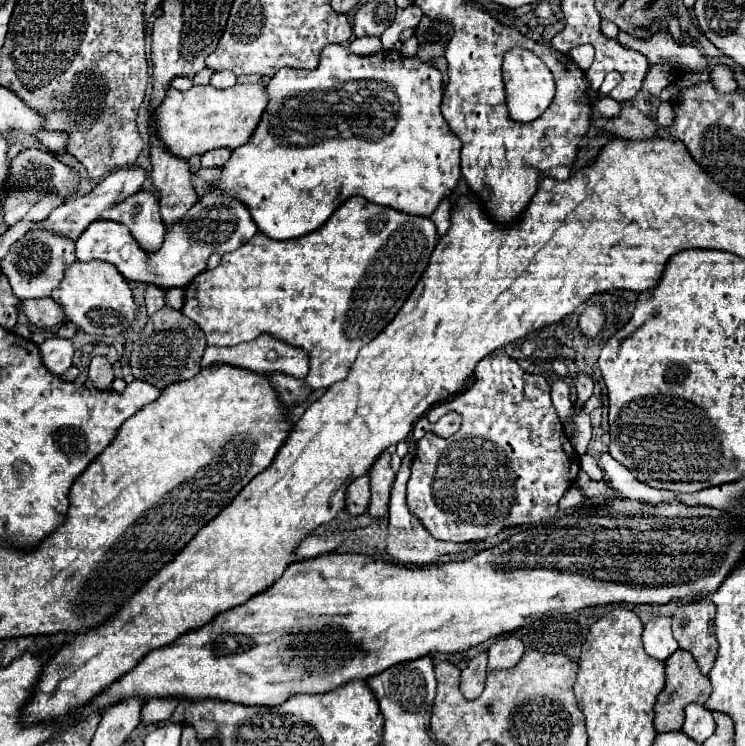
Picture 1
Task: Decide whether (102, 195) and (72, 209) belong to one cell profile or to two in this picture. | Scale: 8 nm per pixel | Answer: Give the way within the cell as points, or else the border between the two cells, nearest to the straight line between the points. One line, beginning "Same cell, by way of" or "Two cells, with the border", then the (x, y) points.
Same cell, by way of (88, 199)

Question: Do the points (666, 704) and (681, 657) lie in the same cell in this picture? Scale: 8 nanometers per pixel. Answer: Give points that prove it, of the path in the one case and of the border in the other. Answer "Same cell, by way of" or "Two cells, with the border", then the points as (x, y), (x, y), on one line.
Same cell, by way of (689, 692)

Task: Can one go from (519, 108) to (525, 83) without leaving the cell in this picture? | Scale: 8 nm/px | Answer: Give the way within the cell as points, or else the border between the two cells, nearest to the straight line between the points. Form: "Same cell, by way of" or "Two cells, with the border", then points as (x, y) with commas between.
Same cell, by way of (523, 96)

